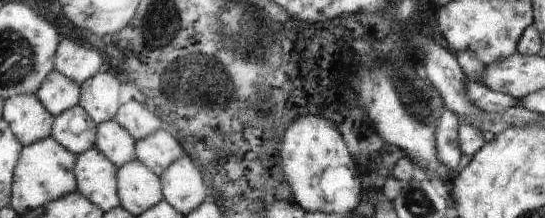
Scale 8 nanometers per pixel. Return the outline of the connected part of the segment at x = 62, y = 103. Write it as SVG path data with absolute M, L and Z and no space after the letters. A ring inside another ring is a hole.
M54 71L48 76L36 96L45 108L56 118L69 108L79 104L79 85L64 76L61 72Z

